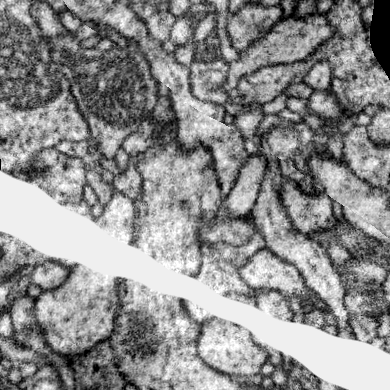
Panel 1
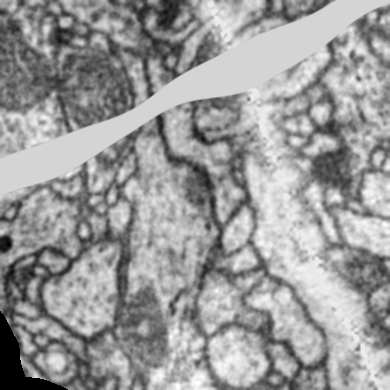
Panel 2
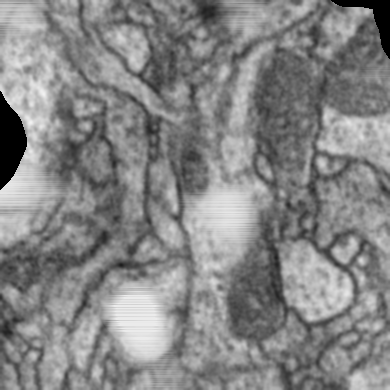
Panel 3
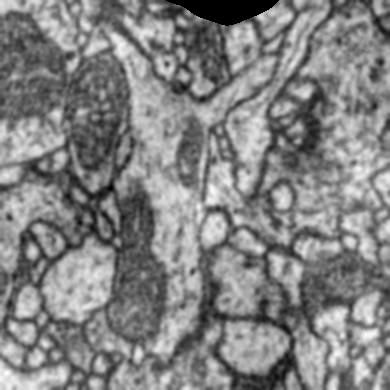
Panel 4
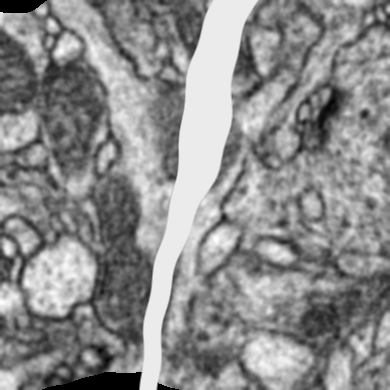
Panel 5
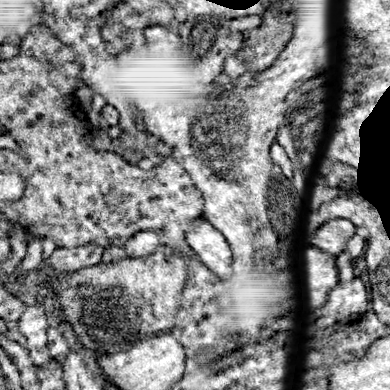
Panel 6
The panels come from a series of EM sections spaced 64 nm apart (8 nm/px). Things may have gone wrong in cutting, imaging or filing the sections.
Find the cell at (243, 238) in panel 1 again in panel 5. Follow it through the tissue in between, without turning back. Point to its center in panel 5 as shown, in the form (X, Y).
(275, 251)

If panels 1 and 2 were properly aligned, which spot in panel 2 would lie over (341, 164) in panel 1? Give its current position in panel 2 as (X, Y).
(349, 200)

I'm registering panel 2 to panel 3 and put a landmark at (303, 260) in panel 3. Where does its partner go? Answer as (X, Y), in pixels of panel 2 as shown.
(92, 271)

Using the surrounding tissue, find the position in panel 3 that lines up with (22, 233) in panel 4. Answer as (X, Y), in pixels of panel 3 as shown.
(373, 242)

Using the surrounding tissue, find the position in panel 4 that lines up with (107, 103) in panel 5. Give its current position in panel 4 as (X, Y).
(127, 99)

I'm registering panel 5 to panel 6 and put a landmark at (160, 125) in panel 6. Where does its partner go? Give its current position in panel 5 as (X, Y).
(264, 123)

